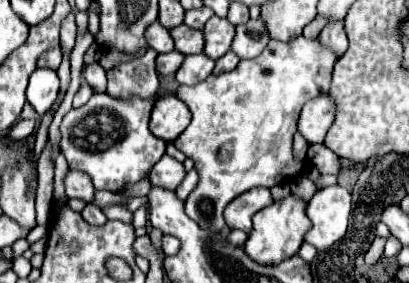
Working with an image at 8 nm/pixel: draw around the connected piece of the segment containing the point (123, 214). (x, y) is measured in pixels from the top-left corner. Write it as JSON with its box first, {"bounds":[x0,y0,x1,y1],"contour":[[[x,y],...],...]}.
{"bounds":[103,205,131,223],"contour":[[[109,205],[109,207],[103,207],[103,213],[107,219],[119,219],[123,223],[131,223],[131,211],[125,207],[125,205]]]}

